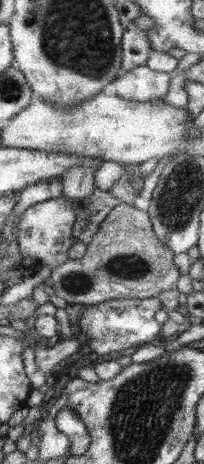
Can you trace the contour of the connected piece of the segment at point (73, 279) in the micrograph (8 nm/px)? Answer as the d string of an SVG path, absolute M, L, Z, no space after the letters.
M119 203L100 225L93 236L82 259L70 259L52 270L49 279L42 284L53 296L62 297L68 304L81 303L96 305L106 300L120 298L148 299L166 289L176 289L176 281L180 277L178 267L174 265L174 250L160 240L155 233L154 223L146 211L137 209L134 205Z

